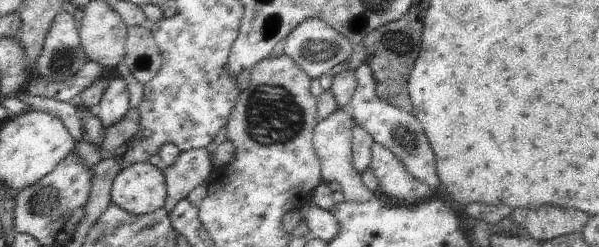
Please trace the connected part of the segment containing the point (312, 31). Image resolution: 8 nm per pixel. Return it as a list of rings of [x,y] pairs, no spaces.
[[[310,18],[303,21],[285,40],[284,55],[289,57],[310,79],[328,74],[352,54],[356,45],[334,31],[324,20]]]

